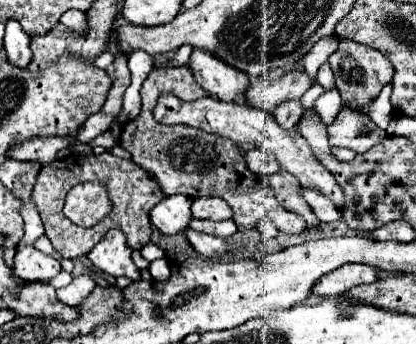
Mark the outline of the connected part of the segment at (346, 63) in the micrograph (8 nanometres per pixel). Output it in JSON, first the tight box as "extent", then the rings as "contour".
{"extent":[328,39,394,107],"contour":[[[340,39],[338,49],[328,57],[328,63],[334,71],[336,87],[342,95],[342,99],[352,103],[354,107],[360,107],[360,103],[370,103],[372,99],[376,99],[380,89],[386,83],[390,83],[392,77],[394,77],[394,69],[382,53],[378,53],[376,49],[372,49],[368,45],[350,41],[350,39]]]}

